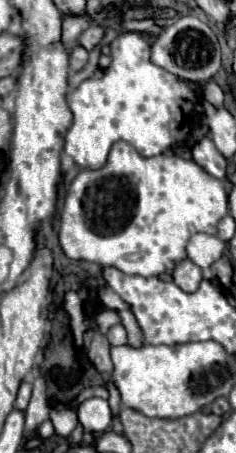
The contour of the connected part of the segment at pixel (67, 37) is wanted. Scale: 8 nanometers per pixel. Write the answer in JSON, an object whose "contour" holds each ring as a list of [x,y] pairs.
{"contour":[[[63,16],[63,42],[71,44],[89,26],[89,16]]]}

